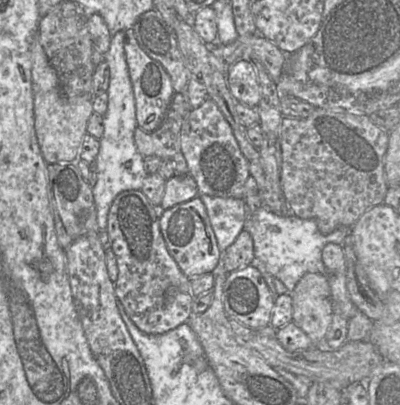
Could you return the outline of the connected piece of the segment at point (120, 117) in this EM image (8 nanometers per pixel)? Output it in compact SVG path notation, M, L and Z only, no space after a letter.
M125 32L111 36L110 47L104 54L110 81L107 89L108 108L103 116L104 133L100 141L100 149L93 163L96 183L92 187L94 203L97 211L97 226L106 230L109 209L118 194L127 190L141 190L148 173L144 168L144 157L138 152L134 142L137 128L136 108L133 89L125 59Z

